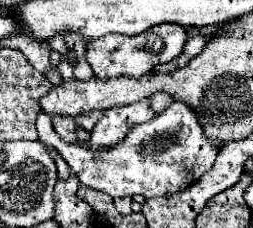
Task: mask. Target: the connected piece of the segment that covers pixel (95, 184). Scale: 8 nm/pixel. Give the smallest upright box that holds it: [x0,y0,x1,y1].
[37,102,219,198]

